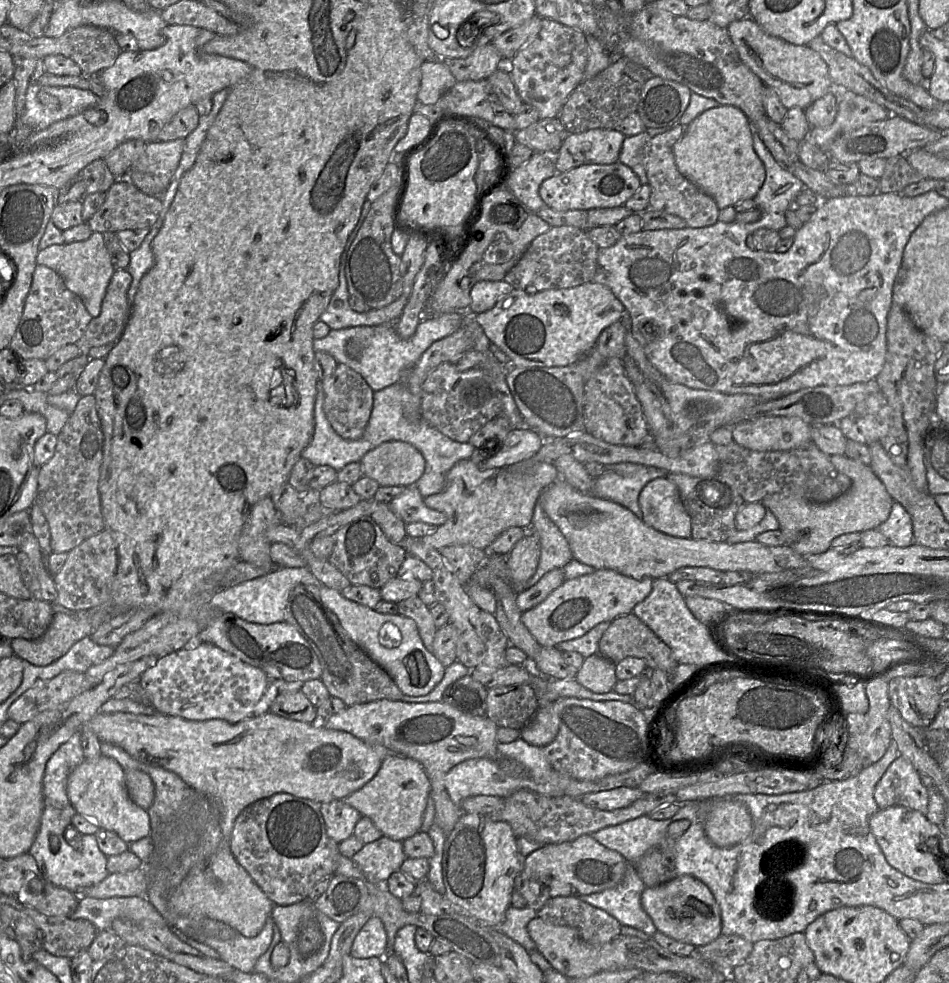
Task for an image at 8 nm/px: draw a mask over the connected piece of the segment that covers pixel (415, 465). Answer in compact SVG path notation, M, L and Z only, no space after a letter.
M386 441L368 451L359 461L363 475L374 479L380 486L410 486L423 474L425 459L422 453L410 443Z

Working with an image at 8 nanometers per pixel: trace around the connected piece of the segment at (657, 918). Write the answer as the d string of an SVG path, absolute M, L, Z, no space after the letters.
M691 875L676 876L656 887L645 888L641 905L657 931L680 942L700 947L721 935L721 910L711 890Z

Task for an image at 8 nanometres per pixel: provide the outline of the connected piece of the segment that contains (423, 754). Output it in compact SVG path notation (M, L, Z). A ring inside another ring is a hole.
M381 699L347 706L342 711L319 724L327 729L340 730L371 745L383 745L397 755L419 761L429 778L430 797L435 804L435 824L444 833L449 833L464 813L449 798L444 776L458 763L470 758L496 760L500 768L514 777L526 776L525 767L512 759L501 757L497 751L496 733L498 726L486 716L463 713L445 702L406 703L400 700Z

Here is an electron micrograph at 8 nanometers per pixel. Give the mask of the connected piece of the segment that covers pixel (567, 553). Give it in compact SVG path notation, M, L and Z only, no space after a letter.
M540 498L534 507L531 528L540 541L538 565L534 575L524 585L512 584L517 593L531 587L547 572L556 568L563 568L565 580L591 574L596 570L574 559L567 539L545 513Z

